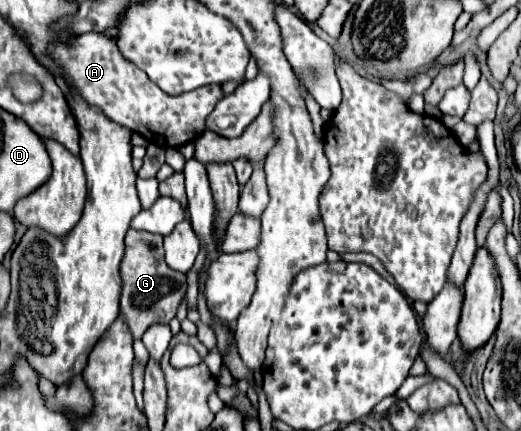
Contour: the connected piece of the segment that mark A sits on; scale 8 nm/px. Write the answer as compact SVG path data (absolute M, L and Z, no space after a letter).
M88 32L76 36L68 44L52 44L50 52L52 58L64 66L66 80L74 82L86 102L100 106L110 120L132 128L148 142L154 140L154 144L160 144L164 148L178 148L186 142L196 140L204 132L204 120L208 112L212 112L216 102L224 96L220 84L200 86L180 96L164 94L134 62L126 60L120 54L116 40L106 34Z

